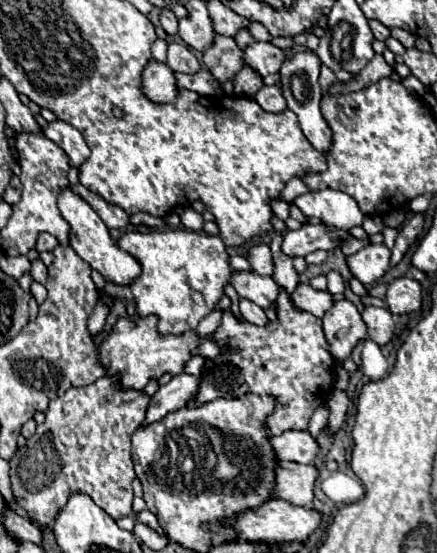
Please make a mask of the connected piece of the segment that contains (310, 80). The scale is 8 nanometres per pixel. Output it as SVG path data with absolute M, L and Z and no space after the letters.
M298 52L282 64L280 86L284 90L284 98L288 102L288 108L298 116L300 128L302 128L304 136L308 138L308 142L316 150L328 152L332 148L332 130L330 130L330 126L326 124L326 120L320 112L320 98L322 98L322 90L320 90L320 84L318 84L320 66L322 66L322 62L314 52Z

